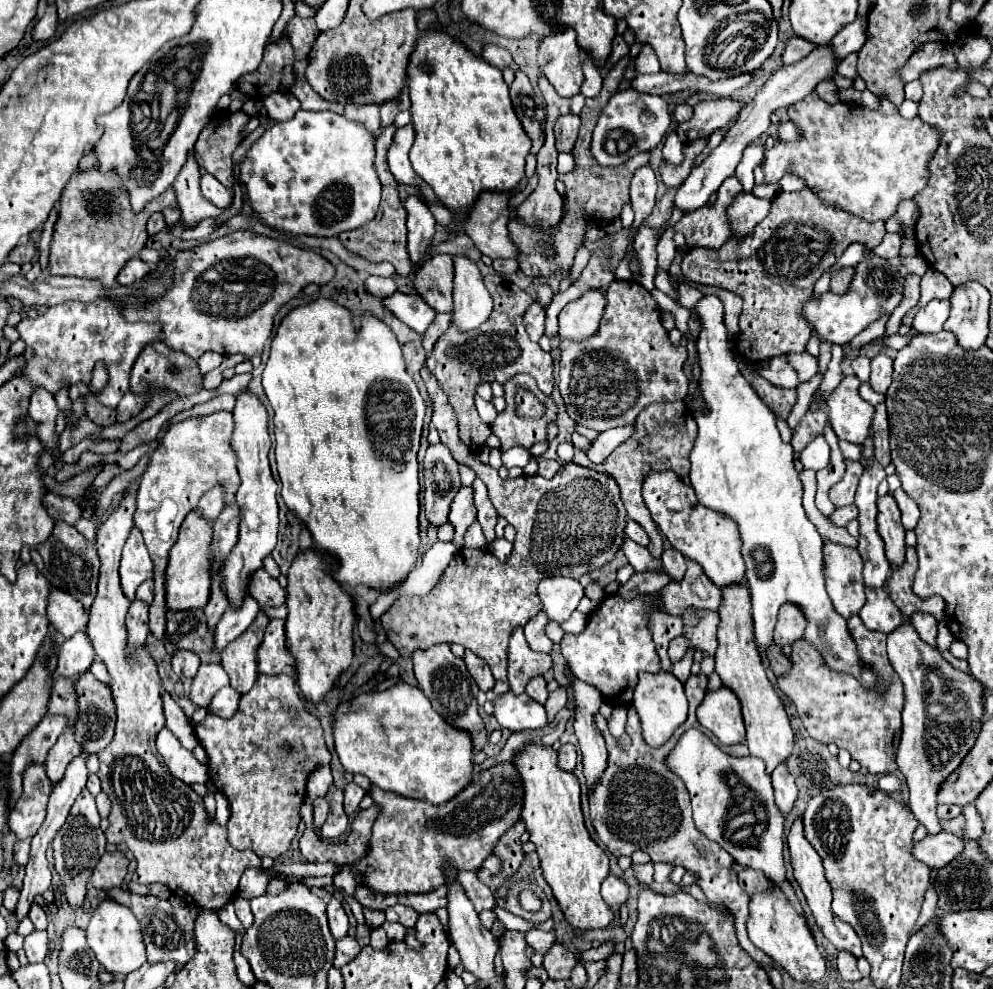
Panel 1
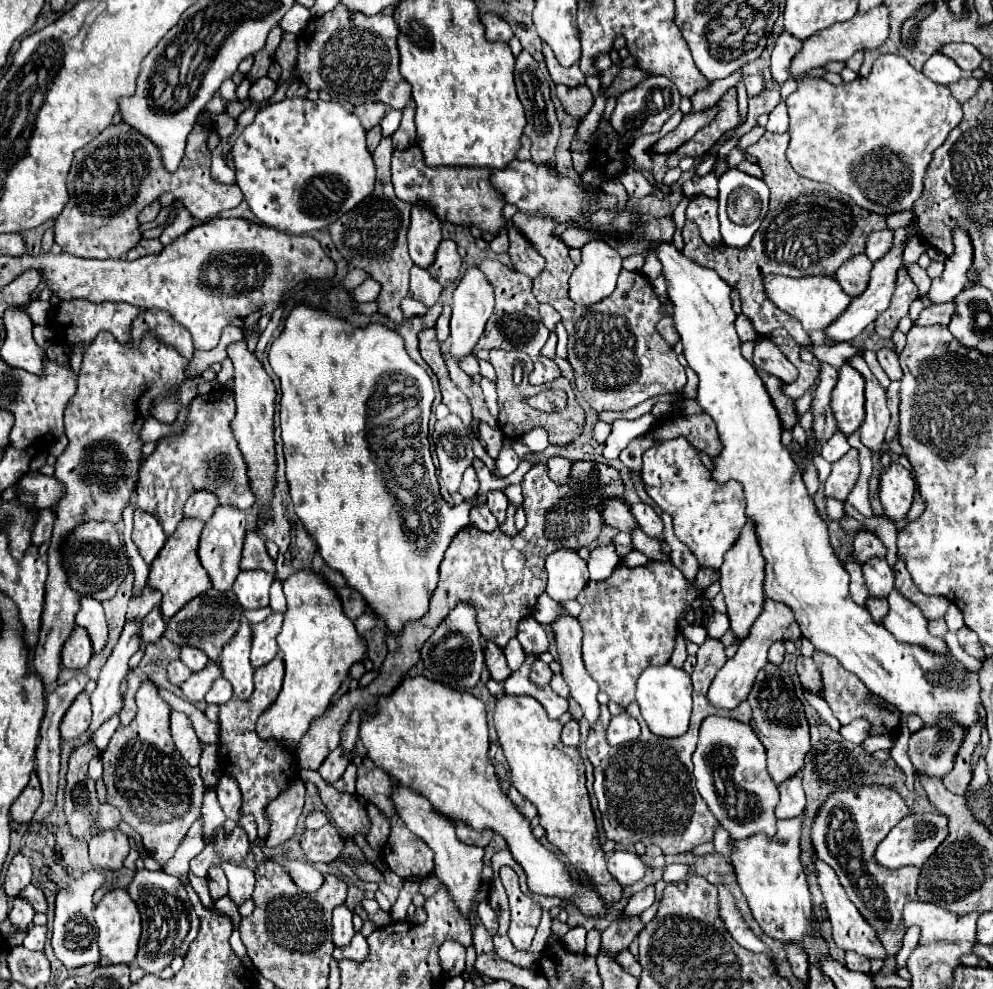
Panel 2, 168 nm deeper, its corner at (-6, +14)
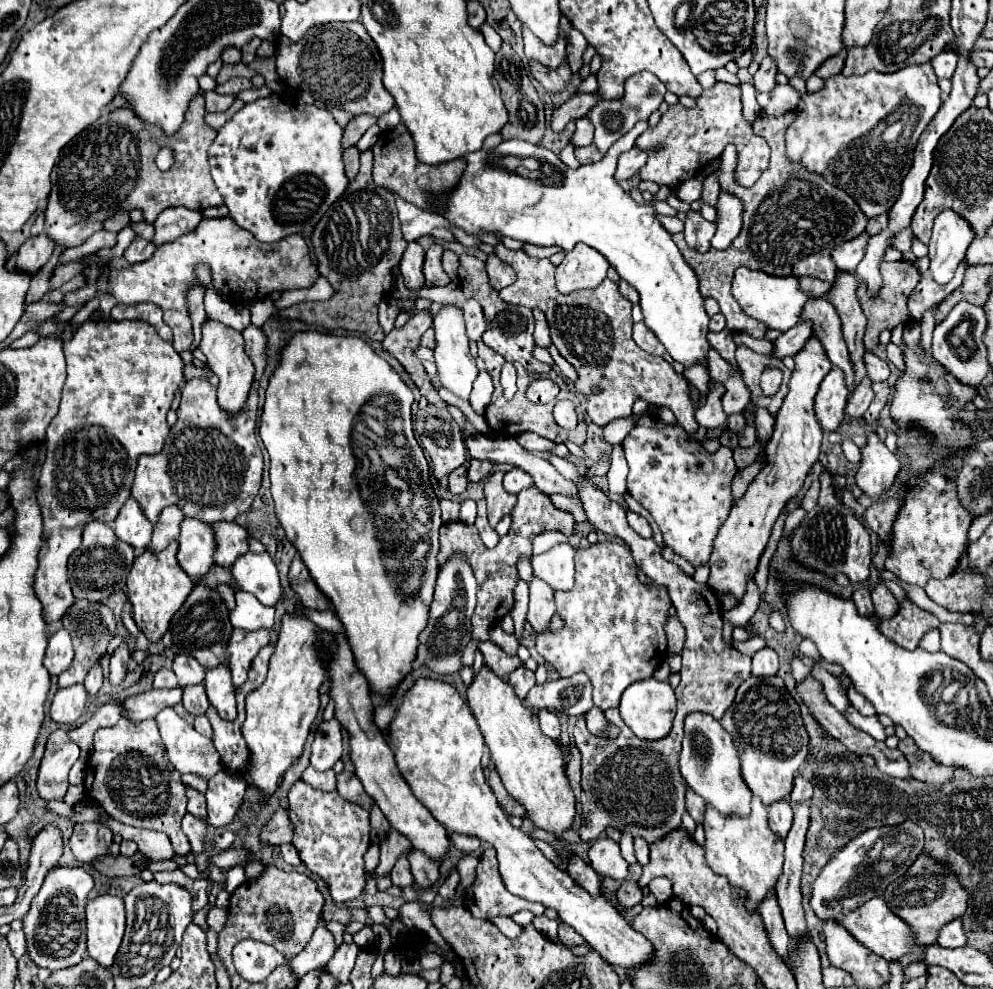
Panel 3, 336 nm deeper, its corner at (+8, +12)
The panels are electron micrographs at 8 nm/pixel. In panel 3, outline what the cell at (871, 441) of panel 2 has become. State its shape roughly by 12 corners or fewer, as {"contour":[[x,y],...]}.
{"contour":[[810,298],[800,320],[810,320],[828,358],[854,390],[852,362],[840,318],[828,298]]}

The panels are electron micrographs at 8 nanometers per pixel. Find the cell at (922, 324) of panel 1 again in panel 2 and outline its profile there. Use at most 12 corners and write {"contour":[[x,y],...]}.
{"contour":[[954,230],[956,252],[946,270],[932,280],[928,300],[952,302],[968,284],[972,244],[966,232]]}

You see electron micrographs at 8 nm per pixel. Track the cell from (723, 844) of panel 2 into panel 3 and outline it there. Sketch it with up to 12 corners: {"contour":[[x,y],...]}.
{"contour":[[686,790],[686,810],[696,822],[704,822],[704,800]]}

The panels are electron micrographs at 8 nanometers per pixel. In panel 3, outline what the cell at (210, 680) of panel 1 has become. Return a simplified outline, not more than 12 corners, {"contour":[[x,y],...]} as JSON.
{"contour":[[150,688],[122,702],[122,718],[142,722],[182,700],[182,688]]}

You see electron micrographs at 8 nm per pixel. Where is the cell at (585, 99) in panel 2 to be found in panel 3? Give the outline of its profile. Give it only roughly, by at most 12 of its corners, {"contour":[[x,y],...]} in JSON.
{"contour":[[530,62],[534,78],[550,92],[560,92],[570,82],[570,68],[562,62],[548,70]]}

